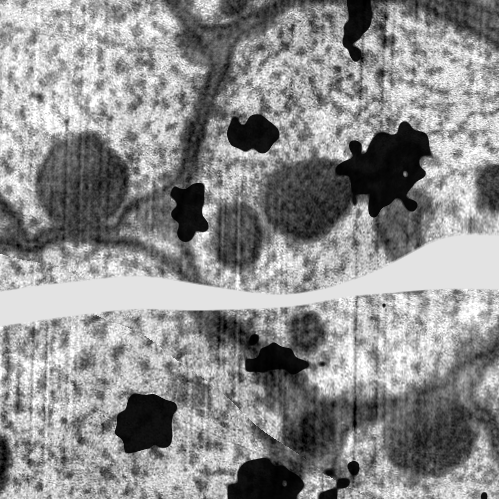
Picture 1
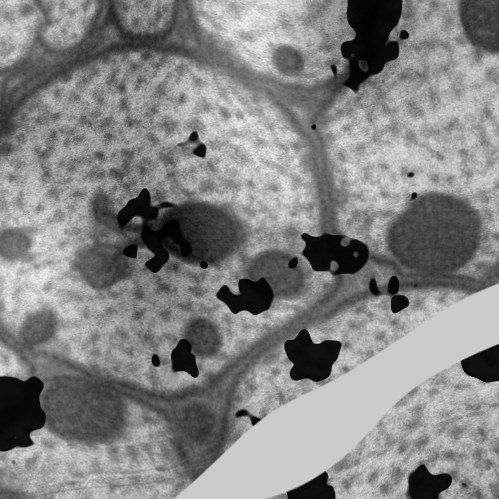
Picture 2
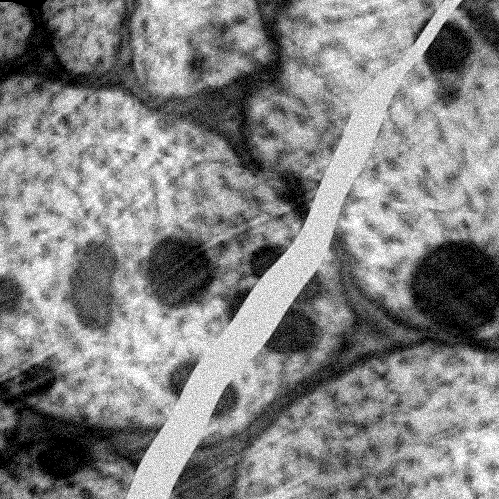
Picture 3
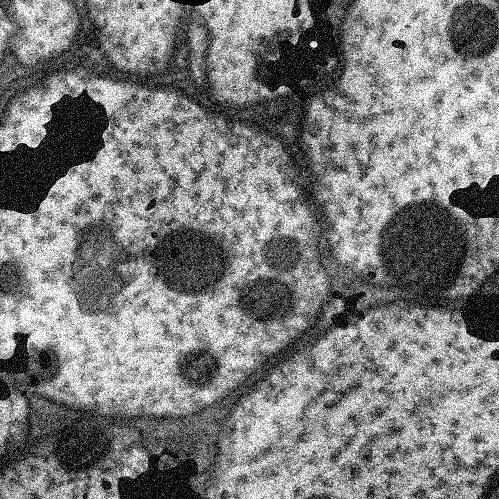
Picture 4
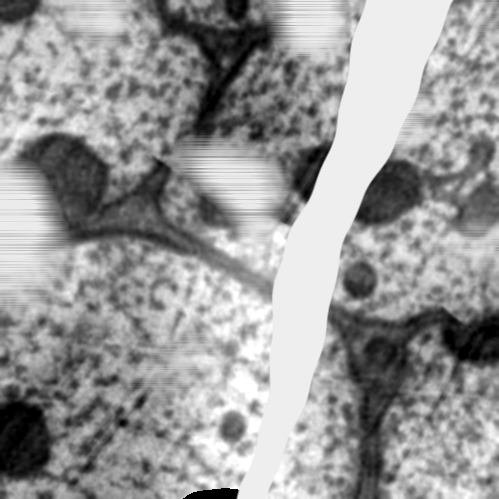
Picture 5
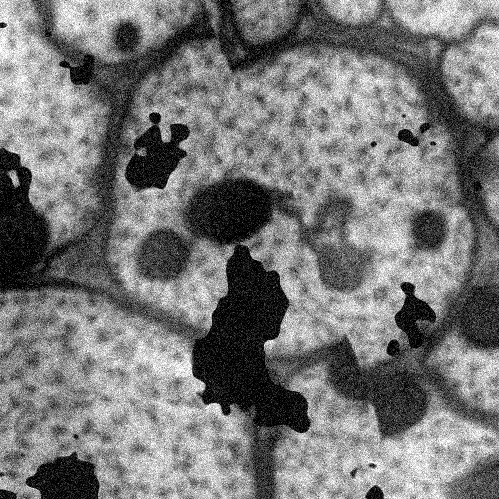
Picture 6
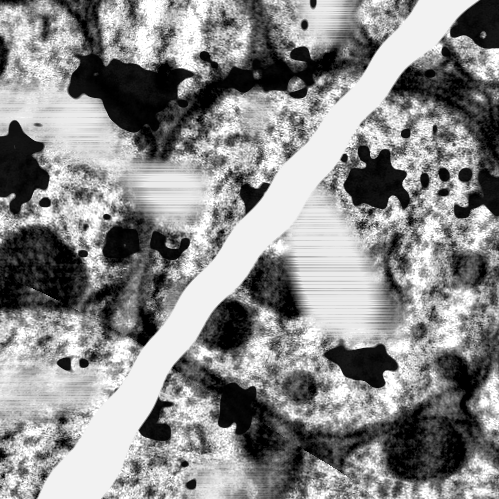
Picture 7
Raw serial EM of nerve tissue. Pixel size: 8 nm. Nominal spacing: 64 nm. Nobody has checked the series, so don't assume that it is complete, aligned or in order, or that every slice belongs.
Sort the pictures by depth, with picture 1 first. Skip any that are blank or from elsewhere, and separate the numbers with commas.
1, 6, 7, 2, 5, 4, 3

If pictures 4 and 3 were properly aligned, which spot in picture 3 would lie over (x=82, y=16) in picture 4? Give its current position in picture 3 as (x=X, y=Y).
(x=36, y=19)

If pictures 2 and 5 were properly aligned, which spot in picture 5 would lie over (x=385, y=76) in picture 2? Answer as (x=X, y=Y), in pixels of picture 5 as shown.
(x=141, y=33)

